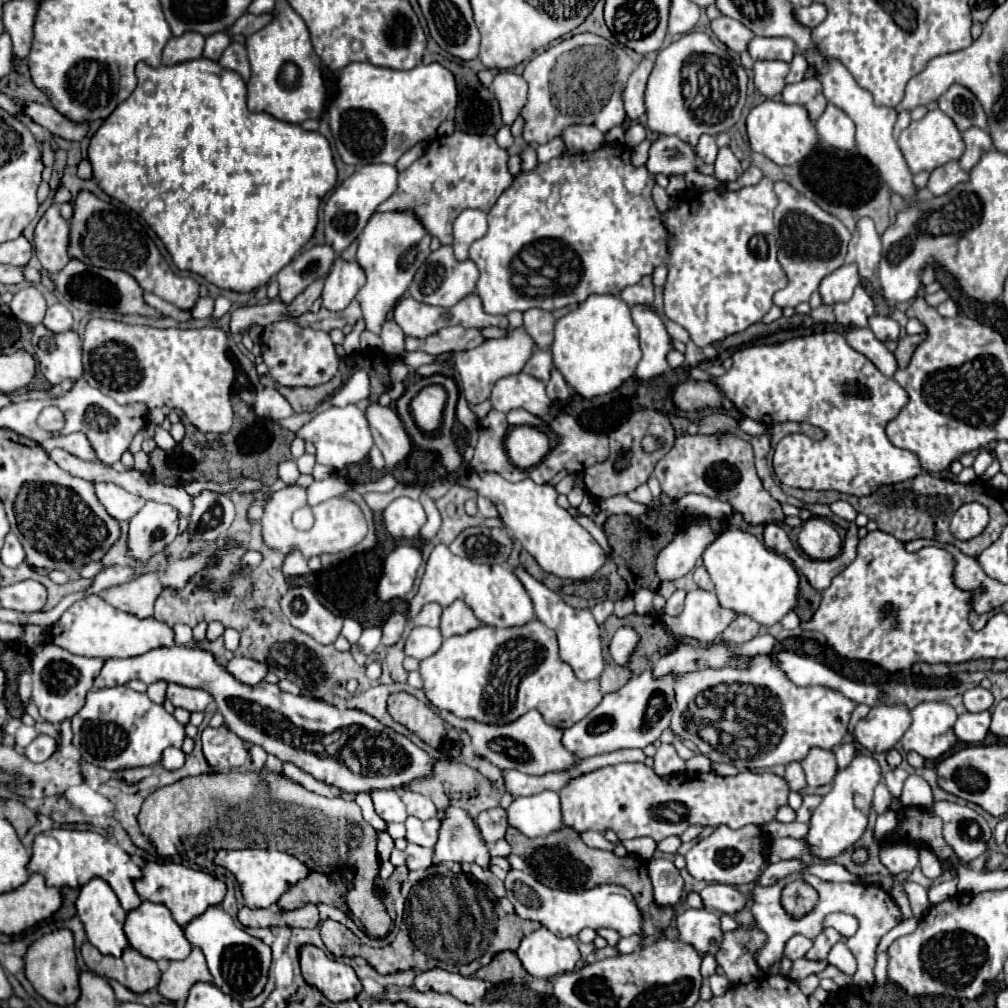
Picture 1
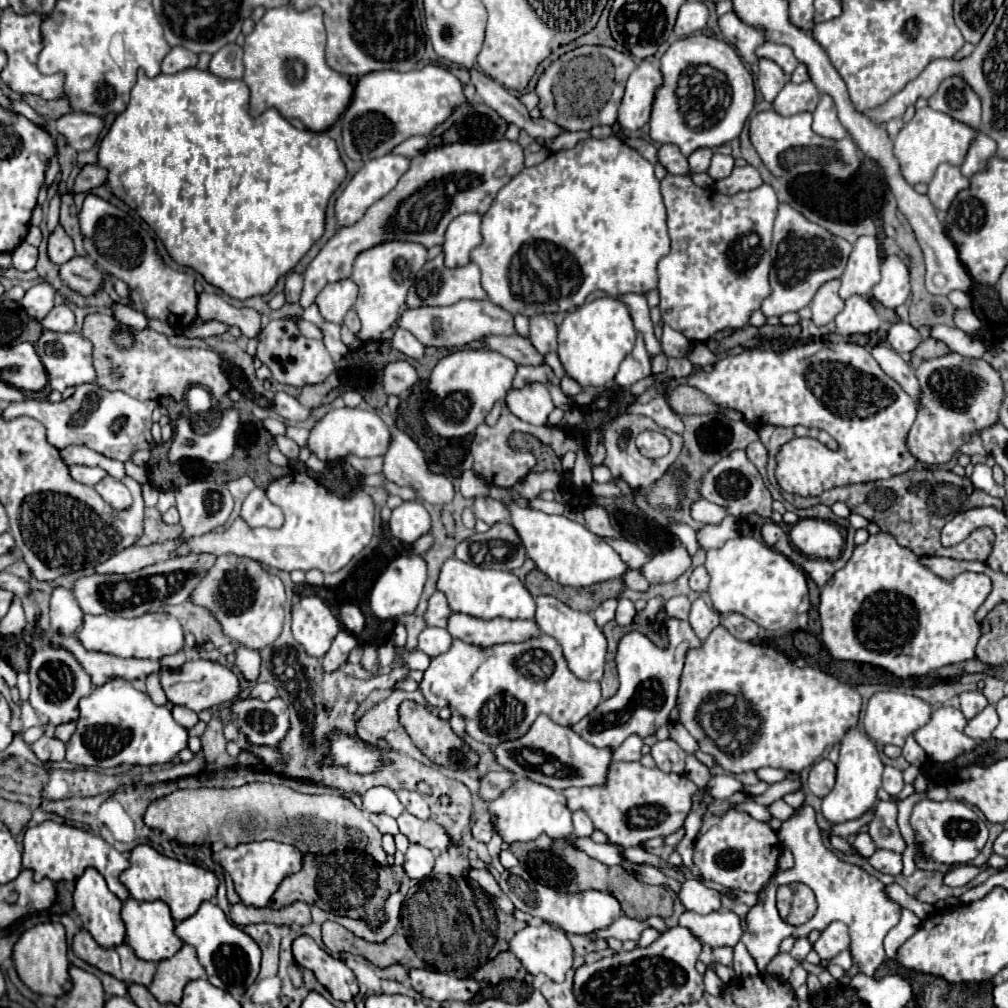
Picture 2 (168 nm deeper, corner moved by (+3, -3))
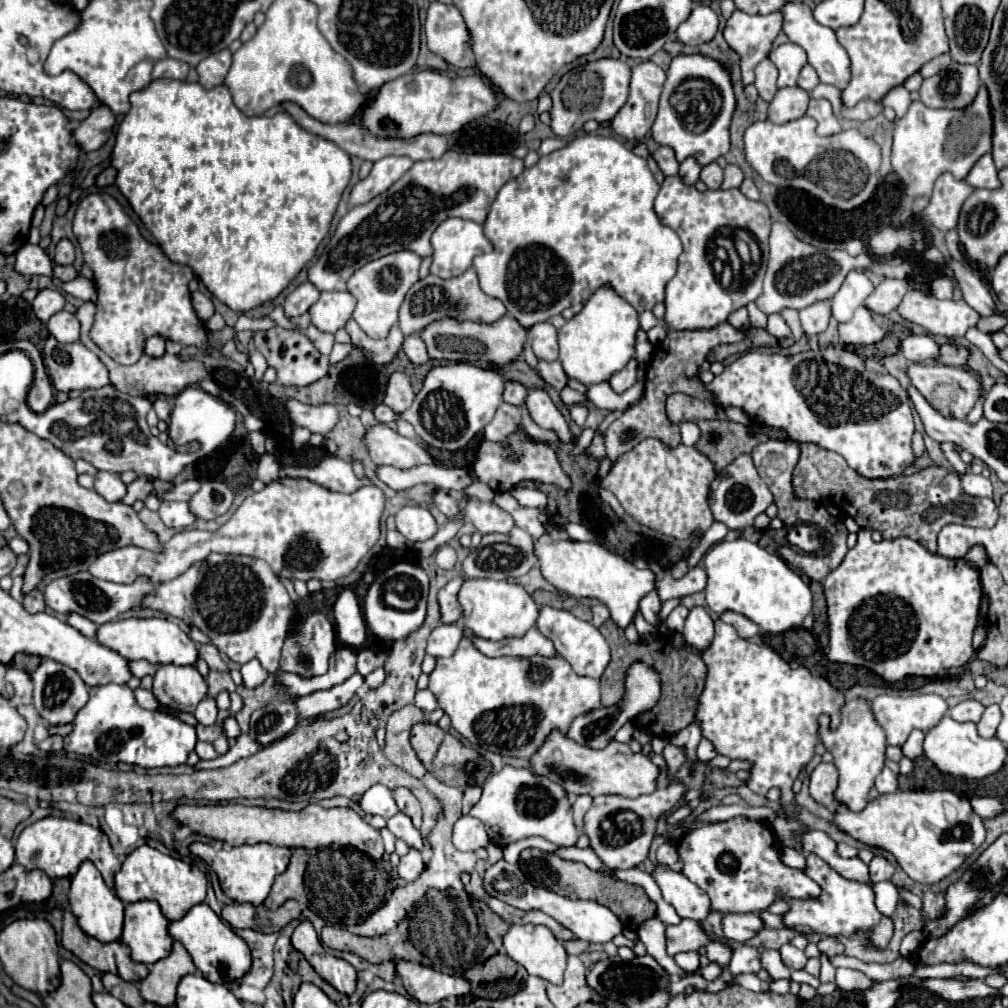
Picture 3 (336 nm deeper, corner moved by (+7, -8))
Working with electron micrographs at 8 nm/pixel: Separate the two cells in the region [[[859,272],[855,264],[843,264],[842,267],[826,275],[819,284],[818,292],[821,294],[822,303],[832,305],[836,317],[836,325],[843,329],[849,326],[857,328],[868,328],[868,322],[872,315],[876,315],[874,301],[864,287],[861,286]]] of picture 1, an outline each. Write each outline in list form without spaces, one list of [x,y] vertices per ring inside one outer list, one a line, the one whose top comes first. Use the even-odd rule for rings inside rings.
[[[843,264],[842,267],[826,275],[819,284],[818,292],[821,294],[822,303],[836,305],[846,303],[851,299],[855,288],[860,285],[859,272],[855,264]]]
[[[857,285],[854,293],[846,303],[836,303],[833,312],[836,317],[836,325],[843,329],[849,326],[857,328],[868,328],[868,322],[872,315],[876,315],[874,301],[864,287]]]

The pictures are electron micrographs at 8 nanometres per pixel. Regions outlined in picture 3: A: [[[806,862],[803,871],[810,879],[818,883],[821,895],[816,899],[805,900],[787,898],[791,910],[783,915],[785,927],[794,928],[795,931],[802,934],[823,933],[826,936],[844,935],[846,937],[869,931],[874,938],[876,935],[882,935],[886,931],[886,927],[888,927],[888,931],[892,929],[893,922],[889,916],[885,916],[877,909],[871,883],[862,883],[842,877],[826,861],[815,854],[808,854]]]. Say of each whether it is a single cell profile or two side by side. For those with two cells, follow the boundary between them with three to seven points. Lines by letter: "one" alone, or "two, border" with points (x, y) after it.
A: one

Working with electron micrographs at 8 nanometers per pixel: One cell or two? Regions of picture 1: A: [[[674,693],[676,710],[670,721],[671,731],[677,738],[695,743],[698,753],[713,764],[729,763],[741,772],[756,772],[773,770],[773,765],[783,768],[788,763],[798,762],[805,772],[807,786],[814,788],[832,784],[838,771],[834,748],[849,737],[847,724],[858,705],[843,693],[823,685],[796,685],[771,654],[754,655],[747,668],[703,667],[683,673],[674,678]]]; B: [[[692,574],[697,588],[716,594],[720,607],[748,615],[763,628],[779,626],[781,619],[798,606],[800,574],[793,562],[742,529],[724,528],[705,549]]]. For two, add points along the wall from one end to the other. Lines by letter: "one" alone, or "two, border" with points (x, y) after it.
A: two, border (833, 750), (814, 747), (801, 763)
B: two, border (700, 562), (708, 572), (714, 591)

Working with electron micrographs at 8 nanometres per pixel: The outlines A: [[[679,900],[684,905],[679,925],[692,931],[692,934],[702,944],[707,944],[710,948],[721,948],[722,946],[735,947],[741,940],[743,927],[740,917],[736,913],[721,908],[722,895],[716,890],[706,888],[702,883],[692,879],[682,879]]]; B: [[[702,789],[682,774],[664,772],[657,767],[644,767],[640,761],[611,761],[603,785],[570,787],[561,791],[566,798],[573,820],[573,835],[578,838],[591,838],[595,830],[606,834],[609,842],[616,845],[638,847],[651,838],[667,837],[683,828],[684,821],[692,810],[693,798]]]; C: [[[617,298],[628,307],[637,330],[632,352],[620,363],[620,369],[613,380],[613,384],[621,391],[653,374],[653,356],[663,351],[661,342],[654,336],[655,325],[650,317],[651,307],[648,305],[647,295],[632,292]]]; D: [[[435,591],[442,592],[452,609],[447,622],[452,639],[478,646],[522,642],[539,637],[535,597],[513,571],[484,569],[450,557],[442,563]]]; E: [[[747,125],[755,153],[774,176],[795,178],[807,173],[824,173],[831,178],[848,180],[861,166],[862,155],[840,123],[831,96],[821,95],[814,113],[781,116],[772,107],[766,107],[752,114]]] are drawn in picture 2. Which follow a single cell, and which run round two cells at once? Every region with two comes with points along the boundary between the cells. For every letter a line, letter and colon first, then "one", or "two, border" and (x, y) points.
A: two, border (721, 909), (708, 913), (695, 913), (688, 909), (684, 910)
B: two, border (572, 812), (580, 809), (591, 820), (595, 829)
C: two, border (637, 333), (643, 338), (646, 349), (652, 357)
D: two, border (453, 613), (468, 613), (483, 619), (494, 617), (534, 619)
E: two, border (813, 113), (810, 127), (814, 132), (832, 139), (840, 139), (847, 135)

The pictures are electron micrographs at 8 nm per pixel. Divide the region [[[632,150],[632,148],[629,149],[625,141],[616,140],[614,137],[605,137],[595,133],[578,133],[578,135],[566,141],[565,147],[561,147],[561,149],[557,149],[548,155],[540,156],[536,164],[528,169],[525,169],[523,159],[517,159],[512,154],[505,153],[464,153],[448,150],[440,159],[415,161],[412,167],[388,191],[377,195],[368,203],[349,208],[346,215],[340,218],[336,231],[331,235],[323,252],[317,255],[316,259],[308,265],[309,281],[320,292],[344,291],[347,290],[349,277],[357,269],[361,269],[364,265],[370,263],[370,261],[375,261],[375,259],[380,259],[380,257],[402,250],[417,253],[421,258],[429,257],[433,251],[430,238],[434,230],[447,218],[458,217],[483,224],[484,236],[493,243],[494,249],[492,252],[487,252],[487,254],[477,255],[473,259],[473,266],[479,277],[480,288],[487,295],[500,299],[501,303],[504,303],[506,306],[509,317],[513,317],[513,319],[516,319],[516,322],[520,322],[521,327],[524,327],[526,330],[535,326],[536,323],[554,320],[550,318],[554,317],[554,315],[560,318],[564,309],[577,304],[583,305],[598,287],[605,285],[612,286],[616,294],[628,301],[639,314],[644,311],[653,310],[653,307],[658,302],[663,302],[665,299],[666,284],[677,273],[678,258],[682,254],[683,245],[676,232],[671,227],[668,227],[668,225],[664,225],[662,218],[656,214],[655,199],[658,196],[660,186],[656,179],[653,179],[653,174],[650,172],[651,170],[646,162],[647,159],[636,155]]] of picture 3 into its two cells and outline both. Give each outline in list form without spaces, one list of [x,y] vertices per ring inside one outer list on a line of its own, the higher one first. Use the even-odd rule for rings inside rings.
[[[578,133],[566,141],[565,147],[557,149],[553,153],[540,156],[535,165],[525,169],[522,174],[508,181],[504,187],[500,188],[496,199],[494,199],[490,211],[483,224],[483,233],[488,240],[493,243],[493,251],[487,254],[477,255],[473,259],[473,266],[479,277],[480,288],[487,295],[497,297],[504,303],[509,317],[520,322],[521,327],[530,329],[540,322],[554,320],[554,315],[560,318],[562,311],[581,304],[590,298],[598,287],[609,285],[616,291],[620,298],[624,298],[636,311],[641,314],[644,311],[653,310],[658,302],[665,299],[666,284],[674,278],[678,270],[678,258],[683,251],[683,245],[676,232],[668,225],[664,225],[662,218],[656,214],[655,199],[660,189],[656,179],[648,167],[647,159],[636,155],[633,149],[629,149],[625,141],[616,140],[614,137],[605,137],[595,133]]]
[[[448,150],[440,159],[415,161],[388,191],[377,195],[368,203],[349,208],[346,215],[340,218],[336,231],[331,235],[323,252],[308,265],[309,281],[320,292],[344,291],[347,290],[349,277],[370,261],[402,250],[417,253],[421,258],[431,256],[433,250],[430,238],[440,223],[447,218],[458,217],[484,224],[500,188],[524,170],[523,159],[505,153],[464,153]]]

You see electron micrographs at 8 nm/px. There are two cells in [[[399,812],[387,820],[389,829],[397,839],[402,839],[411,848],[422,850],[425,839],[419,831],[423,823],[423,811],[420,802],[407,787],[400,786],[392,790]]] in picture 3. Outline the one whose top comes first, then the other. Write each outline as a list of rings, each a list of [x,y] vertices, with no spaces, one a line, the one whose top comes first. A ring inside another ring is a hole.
[[[400,786],[392,790],[393,797],[396,800],[396,805],[399,807],[399,812],[408,815],[412,818],[412,823],[416,829],[420,830],[420,826],[423,823],[423,811],[420,802],[412,794],[412,791],[407,787]]]
[[[398,812],[387,820],[387,829],[389,829],[397,839],[402,839],[411,848],[422,850],[425,844],[425,839],[419,829],[414,827],[412,818],[408,815]]]

